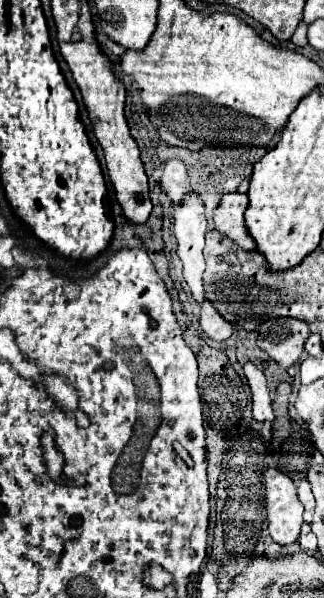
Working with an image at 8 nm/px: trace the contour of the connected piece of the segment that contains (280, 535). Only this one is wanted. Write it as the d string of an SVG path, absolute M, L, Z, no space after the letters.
M270 467L264 473L266 479L266 509L268 531L278 545L290 545L298 539L302 527L304 505L296 497L294 481L282 471Z

